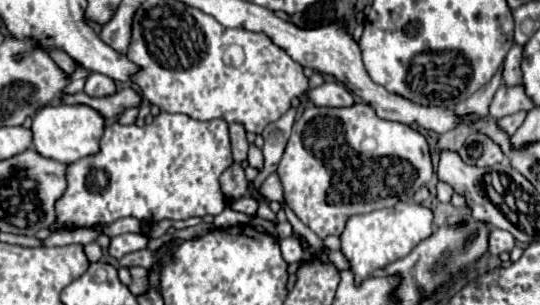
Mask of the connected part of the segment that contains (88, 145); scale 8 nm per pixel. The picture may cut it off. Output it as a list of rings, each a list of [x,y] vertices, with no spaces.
[[[57,104],[41,108],[33,118],[33,148],[43,156],[63,164],[73,164],[83,156],[95,154],[99,150],[99,138],[103,134],[103,116],[89,106],[81,104]]]

